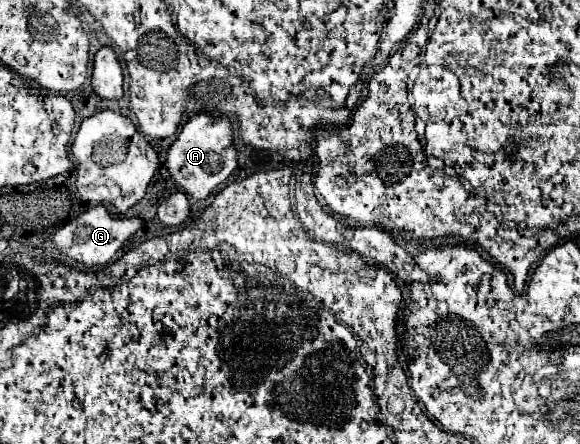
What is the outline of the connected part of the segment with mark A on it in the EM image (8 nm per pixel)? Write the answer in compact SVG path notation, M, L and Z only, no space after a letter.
M206 112L192 116L168 150L170 174L184 188L184 192L196 200L204 200L236 170L236 166L238 154L234 148L232 120L228 116L210 116Z

